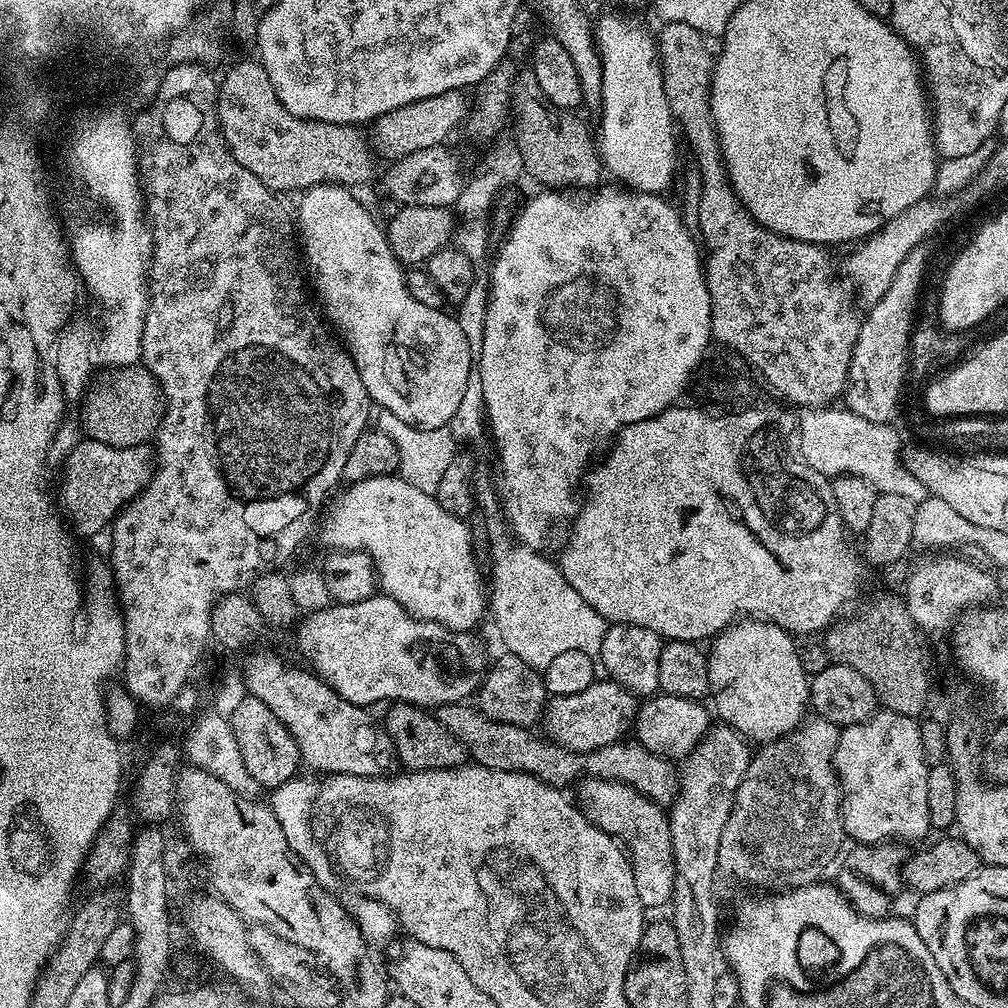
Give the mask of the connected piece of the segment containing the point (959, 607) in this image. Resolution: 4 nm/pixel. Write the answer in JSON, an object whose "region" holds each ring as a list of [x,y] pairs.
{"region":[[[946,554],[929,555],[932,557],[922,561],[904,580],[902,595],[910,610],[910,618],[920,630],[944,628],[948,623],[951,625],[955,612],[975,610],[995,601],[992,599],[998,596],[998,580],[995,575],[991,576],[986,569],[960,556],[942,555]]]}

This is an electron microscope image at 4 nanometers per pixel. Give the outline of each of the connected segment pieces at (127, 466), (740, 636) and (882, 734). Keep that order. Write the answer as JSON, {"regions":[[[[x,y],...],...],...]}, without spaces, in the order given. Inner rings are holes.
{"regions":[[[[87,438],[81,439],[81,443],[76,445],[74,450],[69,454],[66,460],[66,466],[64,468],[64,478],[62,480],[62,502],[60,501],[61,509],[63,513],[72,517],[72,524],[75,530],[82,536],[96,536],[104,528],[105,530],[111,525],[116,516],[119,515],[121,509],[125,507],[134,497],[139,496],[143,492],[145,487],[152,481],[152,476],[155,472],[155,453],[153,447],[148,444],[134,444],[124,445],[123,447],[112,447],[106,443],[98,442],[97,440],[89,440]]],[[[741,618],[728,625],[711,641],[708,657],[708,691],[710,700],[716,703],[716,712],[727,727],[739,732],[745,740],[763,746],[773,740],[781,740],[794,729],[799,728],[809,711],[808,686],[810,672],[800,661],[797,641],[792,633],[766,620]]],[[[878,710],[866,722],[843,729],[836,751],[836,775],[840,778],[844,830],[857,845],[920,840],[930,832],[930,810],[926,810],[926,774],[930,765],[922,754],[920,720],[915,716]]]]}

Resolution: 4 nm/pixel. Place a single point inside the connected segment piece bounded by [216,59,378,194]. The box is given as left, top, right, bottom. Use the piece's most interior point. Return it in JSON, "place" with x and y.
{"place":[285,153]}

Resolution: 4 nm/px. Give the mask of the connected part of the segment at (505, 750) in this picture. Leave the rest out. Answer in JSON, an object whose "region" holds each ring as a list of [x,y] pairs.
{"region":[[[440,705],[436,710],[436,717],[462,742],[471,759],[487,769],[530,773],[531,776],[561,790],[583,776],[617,780],[635,787],[661,806],[671,805],[679,791],[680,774],[677,767],[675,770],[669,759],[646,750],[637,740],[623,740],[619,744],[611,744],[586,753],[568,751],[547,739],[540,740],[531,729],[490,720],[480,713],[479,709],[468,706],[470,705]]]}

